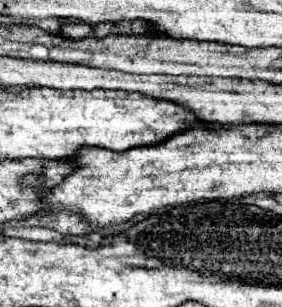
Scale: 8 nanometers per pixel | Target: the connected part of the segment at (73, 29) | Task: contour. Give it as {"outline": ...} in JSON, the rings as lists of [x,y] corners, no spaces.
{"outline":[[[63,23],[59,35],[69,37],[69,39],[83,39],[87,35],[93,35],[93,27],[83,25],[83,23]]]}

